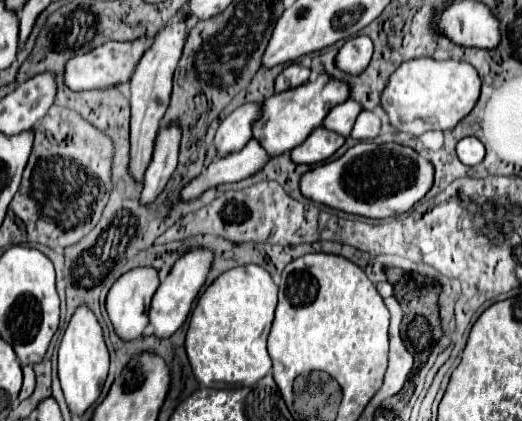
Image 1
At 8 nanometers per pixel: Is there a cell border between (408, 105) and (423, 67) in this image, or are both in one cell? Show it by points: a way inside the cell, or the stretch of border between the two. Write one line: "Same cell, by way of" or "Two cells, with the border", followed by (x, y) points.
Same cell, by way of (413, 86)

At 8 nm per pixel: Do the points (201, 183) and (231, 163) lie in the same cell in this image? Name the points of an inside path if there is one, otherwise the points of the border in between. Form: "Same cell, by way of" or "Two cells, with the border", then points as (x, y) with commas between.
Same cell, by way of (214, 168)

